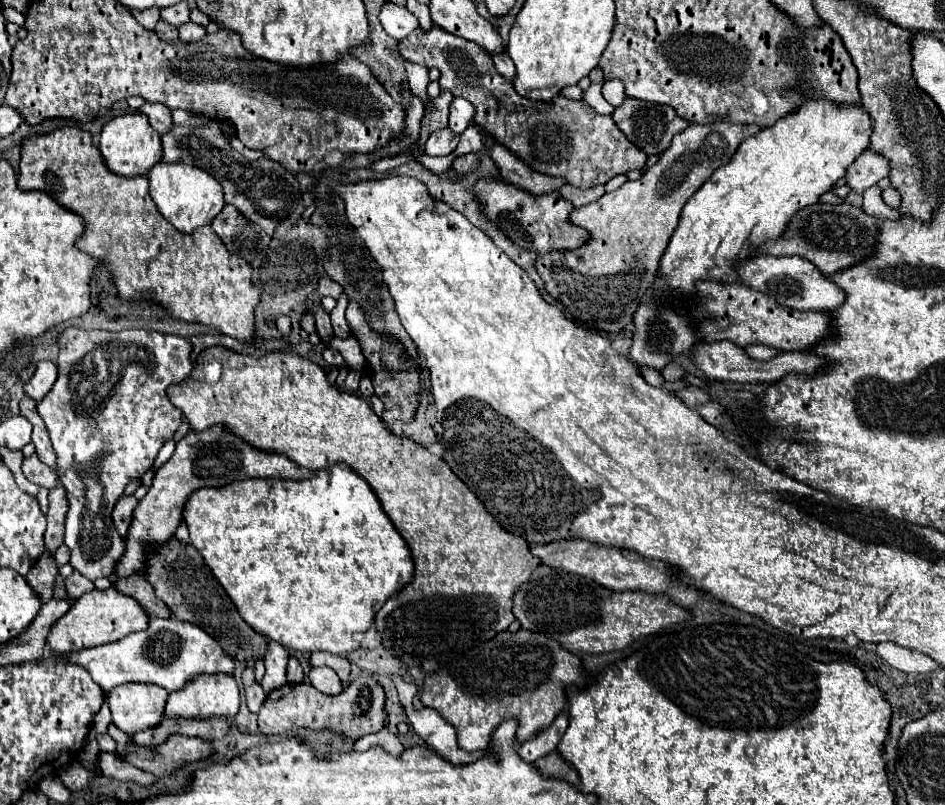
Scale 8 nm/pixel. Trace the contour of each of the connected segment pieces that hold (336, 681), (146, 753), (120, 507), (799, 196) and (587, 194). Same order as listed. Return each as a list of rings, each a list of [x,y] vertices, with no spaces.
[[[315,667],[309,671],[307,677],[309,677],[311,685],[325,695],[339,695],[341,693],[341,679],[337,677],[337,673],[331,667]]]
[[[113,723],[109,725],[109,735],[117,743],[117,753],[121,753],[121,759],[149,771],[153,775],[169,775],[175,771],[181,763],[197,761],[203,757],[209,757],[213,753],[213,747],[209,741],[197,739],[197,737],[183,737],[183,735],[169,735],[161,745],[157,747],[143,747],[135,745],[131,735],[123,733]]]
[[[123,495],[117,501],[115,509],[113,509],[113,515],[111,517],[113,517],[113,523],[115,523],[115,527],[117,527],[117,531],[119,531],[121,537],[125,537],[131,521],[133,521],[133,511],[135,511],[137,503],[139,501],[137,501],[135,495]]]
[[[807,99],[801,103],[801,107],[797,107],[797,111],[791,111],[789,115],[781,117],[775,125],[771,127],[765,127],[761,129],[757,135],[745,139],[745,143],[741,143],[741,147],[737,149],[737,155],[733,155],[733,159],[725,165],[725,167],[719,167],[711,177],[709,181],[705,181],[697,195],[693,195],[693,199],[689,199],[689,203],[685,203],[683,211],[681,211],[681,217],[679,217],[679,225],[661,257],[661,265],[659,265],[659,277],[657,281],[653,283],[653,291],[675,291],[675,293],[681,293],[681,295],[689,295],[695,291],[695,281],[697,279],[709,279],[709,281],[737,281],[737,275],[731,271],[733,269],[733,263],[737,259],[745,259],[751,255],[751,247],[753,245],[761,245],[765,243],[767,239],[777,239],[777,235],[781,235],[781,231],[785,229],[785,223],[789,223],[791,215],[797,213],[799,209],[807,207],[807,205],[813,205],[819,201],[819,197],[823,193],[827,193],[839,179],[845,177],[845,171],[847,167],[869,147],[869,135],[871,135],[871,129],[873,129],[873,123],[869,119],[869,113],[865,113],[865,107],[861,107],[859,103],[857,105],[835,105],[833,101],[827,101],[827,99]]]
[[[565,185],[561,187],[561,191],[557,191],[563,199],[567,199],[569,203],[573,203],[575,207],[581,207],[581,205],[587,205],[587,203],[593,203],[597,201],[603,193],[605,193],[605,187],[603,185],[593,185],[589,189],[579,189],[579,187],[573,187],[573,185]]]

